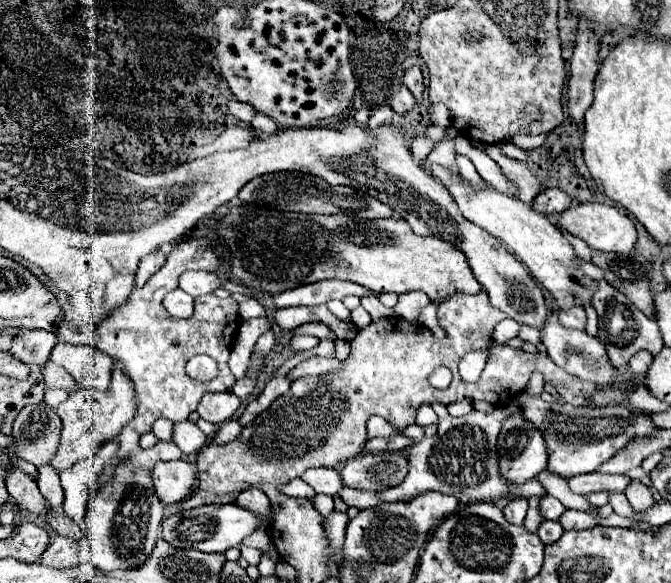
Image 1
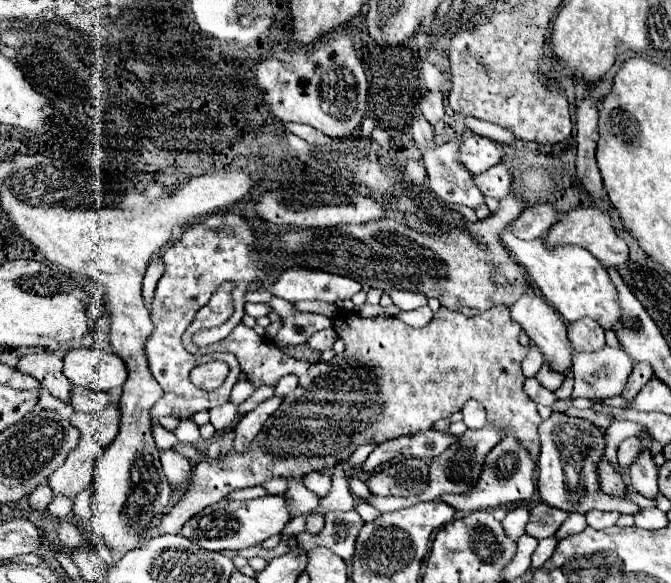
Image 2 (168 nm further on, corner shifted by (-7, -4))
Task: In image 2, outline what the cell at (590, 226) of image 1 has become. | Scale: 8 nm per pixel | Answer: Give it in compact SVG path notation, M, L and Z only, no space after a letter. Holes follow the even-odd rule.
M574 208L574 210L562 214L558 224L554 224L554 228L550 228L546 242L550 246L556 246L556 244L582 246L588 252L592 252L604 266L618 266L628 260L628 244L618 236L610 214L606 214L598 208Z

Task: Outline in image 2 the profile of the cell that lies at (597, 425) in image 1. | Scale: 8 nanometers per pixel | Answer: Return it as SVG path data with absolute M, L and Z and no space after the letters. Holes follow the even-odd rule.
M552 412L548 420L538 426L540 436L540 456L538 456L538 490L546 504L562 508L566 512L590 512L590 510L618 510L622 514L638 512L638 506L624 500L600 494L598 464L604 458L606 440L604 430L588 420L574 418L568 414ZM596 492L596 494L594 494Z

